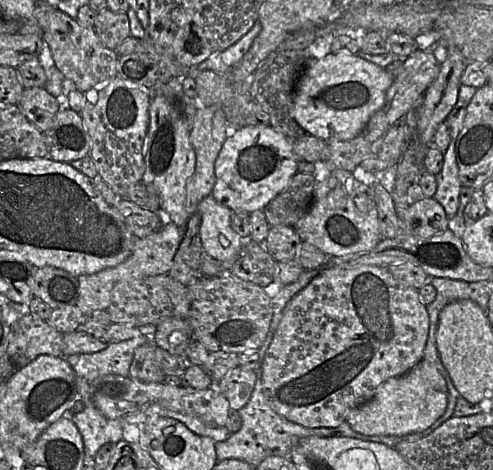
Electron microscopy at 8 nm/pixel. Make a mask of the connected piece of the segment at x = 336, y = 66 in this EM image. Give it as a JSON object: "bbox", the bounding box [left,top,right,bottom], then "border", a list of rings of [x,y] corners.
{"bbox":[293,53,394,140],"border":[[[329,53],[320,59],[310,59],[296,81],[293,95],[293,117],[308,134],[315,137],[323,140],[351,140],[364,130],[371,116],[383,107],[386,93],[393,80],[394,78],[385,68],[352,53]]]}

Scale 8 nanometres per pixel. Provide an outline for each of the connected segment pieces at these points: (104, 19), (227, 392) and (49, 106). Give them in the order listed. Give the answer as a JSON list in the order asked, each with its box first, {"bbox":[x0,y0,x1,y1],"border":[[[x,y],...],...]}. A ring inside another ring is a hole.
[{"bbox":[94,9,131,50],"border":[[[105,9],[97,13],[94,31],[103,45],[115,50],[131,35],[127,14],[119,14]]]},{"bbox":[217,366,256,411],"border":[[[240,366],[233,368],[217,384],[217,390],[227,399],[230,409],[238,411],[249,401],[256,382],[256,371]]]},{"bbox":[17,88,60,133],"border":[[[44,88],[23,89],[22,97],[17,106],[42,133],[53,126],[60,110],[58,100]]]}]

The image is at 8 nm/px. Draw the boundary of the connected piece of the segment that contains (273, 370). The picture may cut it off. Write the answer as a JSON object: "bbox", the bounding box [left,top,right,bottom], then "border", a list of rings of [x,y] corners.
{"bbox":[262,265,429,428],"border":[[[361,265],[353,268],[323,270],[312,278],[304,289],[293,296],[284,308],[282,319],[265,353],[262,364],[262,384],[265,395],[275,411],[291,422],[310,428],[339,426],[346,421],[350,411],[374,396],[380,384],[391,377],[408,372],[424,358],[428,331],[429,316],[427,306],[420,300],[418,290],[395,278],[387,267]]]}

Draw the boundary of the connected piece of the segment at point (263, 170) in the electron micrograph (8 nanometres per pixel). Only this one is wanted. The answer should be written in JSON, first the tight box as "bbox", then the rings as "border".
{"bbox":[212,126,298,213],"border":[[[269,126],[240,128],[227,137],[215,161],[212,196],[232,212],[252,213],[264,207],[288,186],[298,172],[292,140]]]}

